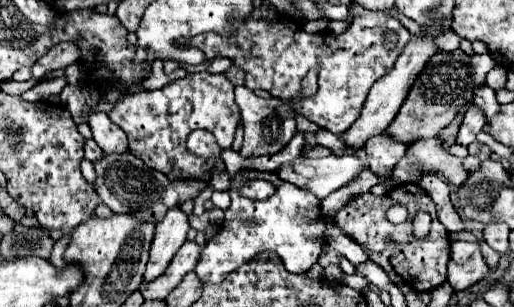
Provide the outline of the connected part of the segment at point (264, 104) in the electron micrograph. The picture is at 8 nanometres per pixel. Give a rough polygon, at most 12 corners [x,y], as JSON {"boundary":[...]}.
{"boundary":[[236,87],[244,159],[278,153],[296,135],[292,99]]}

